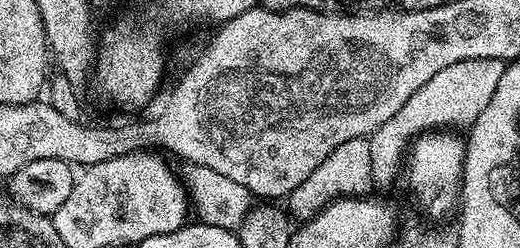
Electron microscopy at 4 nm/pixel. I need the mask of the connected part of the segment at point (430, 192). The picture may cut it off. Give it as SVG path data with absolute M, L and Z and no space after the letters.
M450 129L426 131L410 144L410 150L404 160L404 179L406 175L406 183L414 190L419 205L432 218L442 219L453 207L455 210L462 186L465 156L465 138Z

